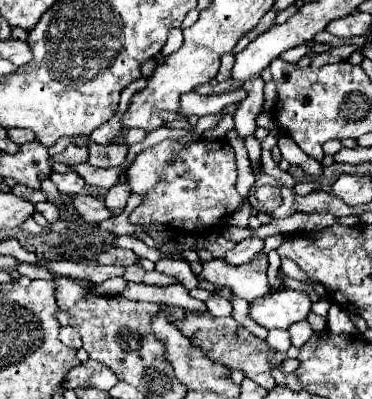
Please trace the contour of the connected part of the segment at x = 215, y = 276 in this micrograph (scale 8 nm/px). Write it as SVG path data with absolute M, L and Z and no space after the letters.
M257 255L245 265L231 265L225 263L225 259L211 259L203 263L201 279L207 279L215 285L231 287L237 297L253 301L269 291L267 255Z

